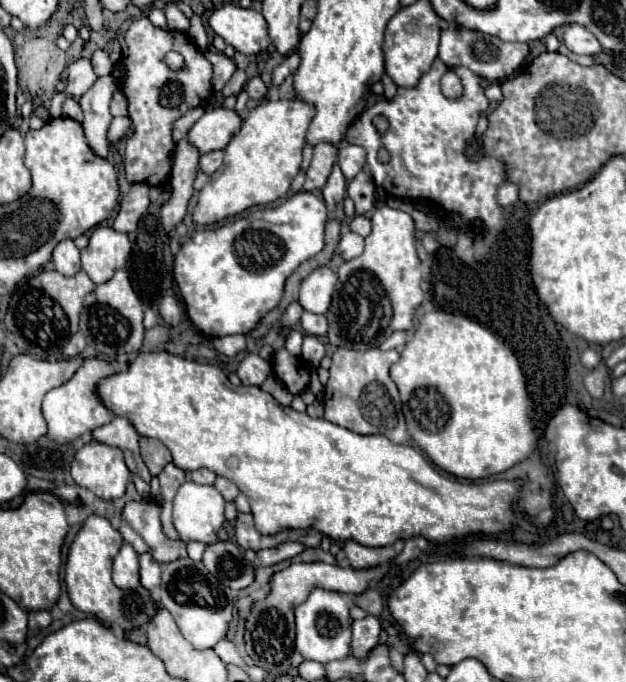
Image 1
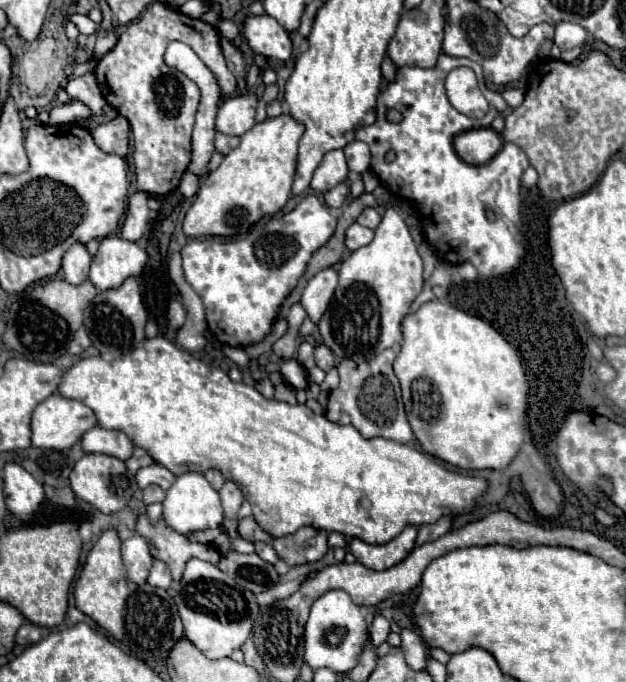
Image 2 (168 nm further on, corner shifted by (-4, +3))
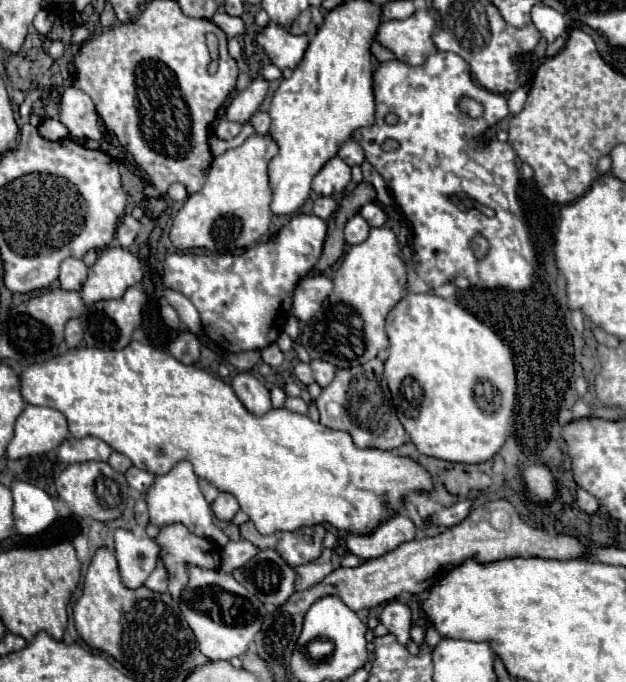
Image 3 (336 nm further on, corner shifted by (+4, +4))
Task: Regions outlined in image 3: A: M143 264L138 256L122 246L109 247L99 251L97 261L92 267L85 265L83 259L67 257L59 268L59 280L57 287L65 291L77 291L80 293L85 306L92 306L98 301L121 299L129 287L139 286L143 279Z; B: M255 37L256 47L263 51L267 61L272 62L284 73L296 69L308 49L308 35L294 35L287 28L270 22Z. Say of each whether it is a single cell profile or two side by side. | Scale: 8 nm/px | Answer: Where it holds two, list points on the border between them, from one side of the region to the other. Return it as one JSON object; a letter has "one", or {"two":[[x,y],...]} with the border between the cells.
{"A":{"two":[[89,267],[87,269],[87,276],[79,291]]},"B":"one"}

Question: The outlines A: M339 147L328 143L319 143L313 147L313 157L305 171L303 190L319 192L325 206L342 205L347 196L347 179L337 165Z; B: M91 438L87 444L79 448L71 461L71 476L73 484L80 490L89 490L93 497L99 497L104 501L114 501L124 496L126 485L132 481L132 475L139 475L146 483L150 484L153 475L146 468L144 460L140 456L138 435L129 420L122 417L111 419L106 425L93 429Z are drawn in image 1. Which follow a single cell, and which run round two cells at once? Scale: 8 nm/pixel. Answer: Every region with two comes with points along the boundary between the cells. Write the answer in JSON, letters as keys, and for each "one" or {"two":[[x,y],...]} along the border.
{"A":{"two":[[336,164],[327,178],[318,191]]},"B":{"two":[[90,439],[118,448],[122,453],[127,468],[132,474]]}}

